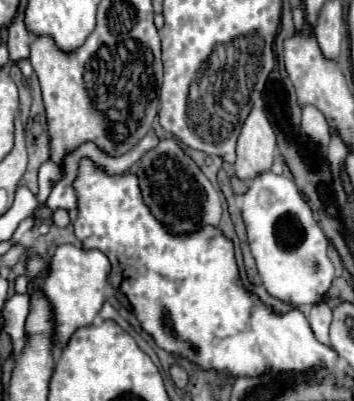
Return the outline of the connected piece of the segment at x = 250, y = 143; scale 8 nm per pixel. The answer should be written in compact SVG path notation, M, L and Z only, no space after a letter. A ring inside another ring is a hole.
M253 108L239 132L237 160L233 164L235 174L241 180L253 180L259 172L271 168L275 150L277 150L275 130L271 128L263 112Z

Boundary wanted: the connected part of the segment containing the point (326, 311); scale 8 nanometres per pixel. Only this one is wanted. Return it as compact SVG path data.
M317 302L311 308L309 324L313 328L313 334L319 342L329 344L329 324L331 324L331 308L325 302Z

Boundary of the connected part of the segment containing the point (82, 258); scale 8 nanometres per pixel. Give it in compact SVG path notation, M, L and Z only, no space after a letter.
M63 244L51 252L51 264L47 272L41 272L35 278L35 290L41 290L53 308L53 342L57 348L63 348L77 328L89 326L101 310L105 302L103 290L107 286L109 268L111 264L107 256L99 250L83 250L71 244Z

